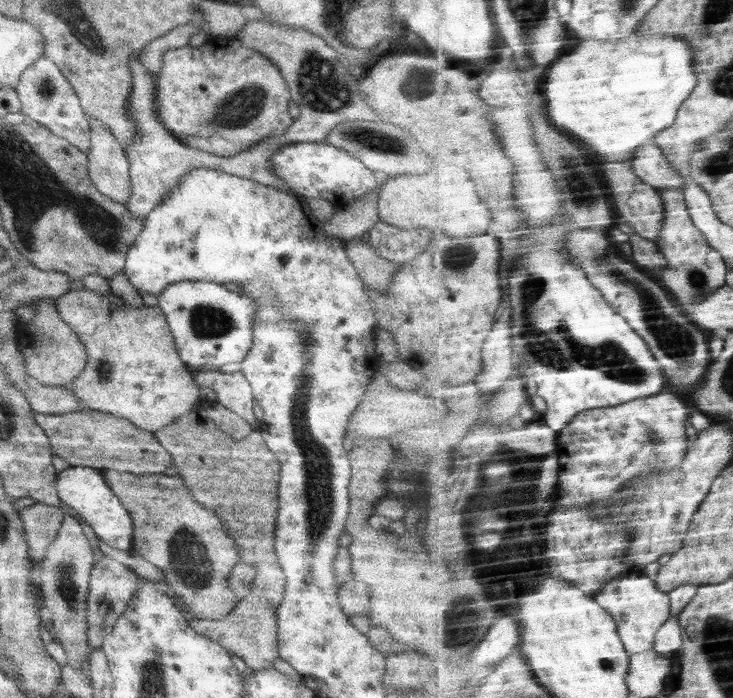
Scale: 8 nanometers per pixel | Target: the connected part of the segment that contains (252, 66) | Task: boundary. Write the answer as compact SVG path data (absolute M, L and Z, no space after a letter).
M211 37L210 40L207 40L204 45L198 48L193 48L188 45L166 50L166 52L164 52L164 64L162 64L160 72L156 74L155 84L157 118L164 123L164 126L172 133L172 136L175 136L175 138L185 146L192 146L197 150L202 150L203 152L216 154L218 156L229 157L253 148L267 137L283 135L294 121L288 112L288 103L291 101L291 95L276 65L272 64L272 62L263 54L260 54L258 50L242 46L234 37Z

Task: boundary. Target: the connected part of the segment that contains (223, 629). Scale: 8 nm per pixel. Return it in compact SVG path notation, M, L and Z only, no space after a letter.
M248 595L236 603L230 614L221 620L191 619L189 626L200 635L224 646L232 655L240 656L246 666L253 671L274 668L274 660L279 657L276 608L270 608L268 600Z

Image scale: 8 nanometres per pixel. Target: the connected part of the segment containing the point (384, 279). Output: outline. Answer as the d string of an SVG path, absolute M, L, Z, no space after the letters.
M361 238L345 241L345 244L346 254L363 283L382 293L392 287L392 275L398 271L399 265L378 255L374 247Z

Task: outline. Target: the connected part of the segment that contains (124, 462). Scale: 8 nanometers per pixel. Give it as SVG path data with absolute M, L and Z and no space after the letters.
M88 410L68 414L40 414L34 411L32 417L48 435L53 454L64 458L73 466L88 466L98 471L108 470L109 473L129 472L134 475L163 473L166 468L172 466L172 455L158 442L154 433L140 429L133 425L132 421L126 421L122 417Z

